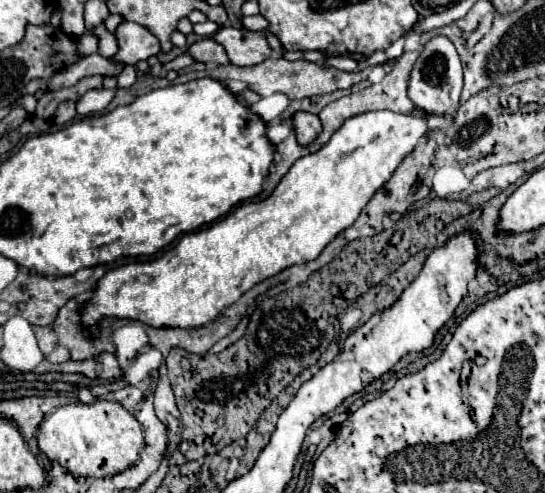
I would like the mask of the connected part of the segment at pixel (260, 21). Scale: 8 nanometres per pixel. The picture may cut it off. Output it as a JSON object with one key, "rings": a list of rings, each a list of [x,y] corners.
{"rings":[[[241,16],[241,22],[243,22],[243,28],[247,30],[265,30],[267,28],[267,20],[263,16]]]}

